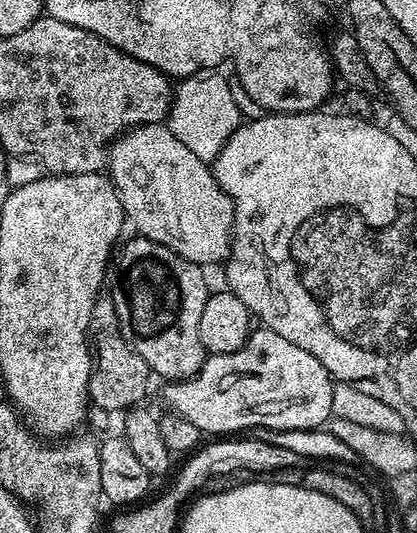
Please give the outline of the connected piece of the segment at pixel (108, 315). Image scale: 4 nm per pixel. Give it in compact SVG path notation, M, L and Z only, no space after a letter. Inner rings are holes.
M101 293L95 299L91 314L89 332L91 348L91 376L87 386L87 397L92 408L100 407L103 411L126 413L138 408L147 395L147 386L153 380L153 372L140 355L137 355L125 341L121 325L117 321L117 311L110 294Z

